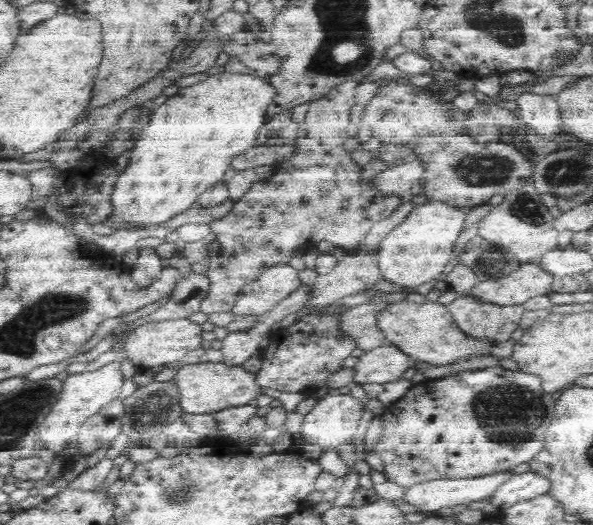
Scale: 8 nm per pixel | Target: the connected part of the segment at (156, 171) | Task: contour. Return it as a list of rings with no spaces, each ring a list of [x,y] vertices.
[[[224,72],[181,88],[163,104],[154,106],[149,122],[143,129],[142,141],[129,154],[129,164],[115,186],[112,195],[114,220],[140,221],[150,227],[167,221],[173,213],[181,213],[193,206],[201,193],[214,188],[223,180],[223,175],[231,169],[236,156],[256,146],[255,139],[265,123],[267,110],[278,94],[269,76]]]

